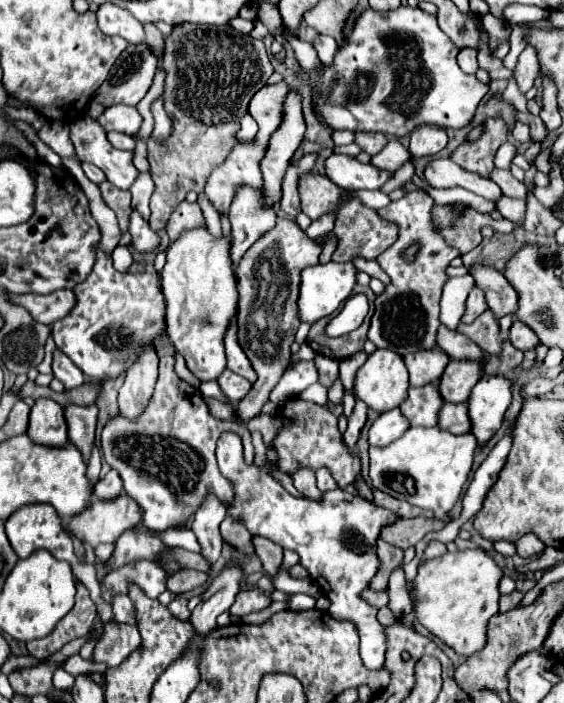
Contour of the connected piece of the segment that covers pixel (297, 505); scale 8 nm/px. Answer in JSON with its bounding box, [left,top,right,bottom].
[217,432,401,670]

